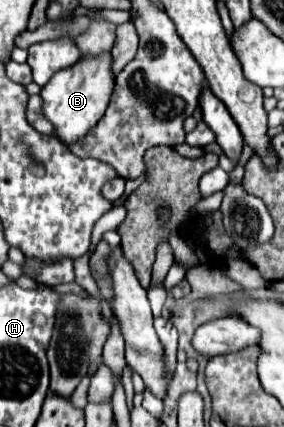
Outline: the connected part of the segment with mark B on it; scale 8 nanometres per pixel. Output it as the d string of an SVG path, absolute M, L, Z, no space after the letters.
M111 53L83 55L73 67L57 71L51 77L49 85L41 89L45 117L55 125L57 137L61 141L65 143L79 141L103 117L115 87L115 75L111 71L111 63L113 63Z

